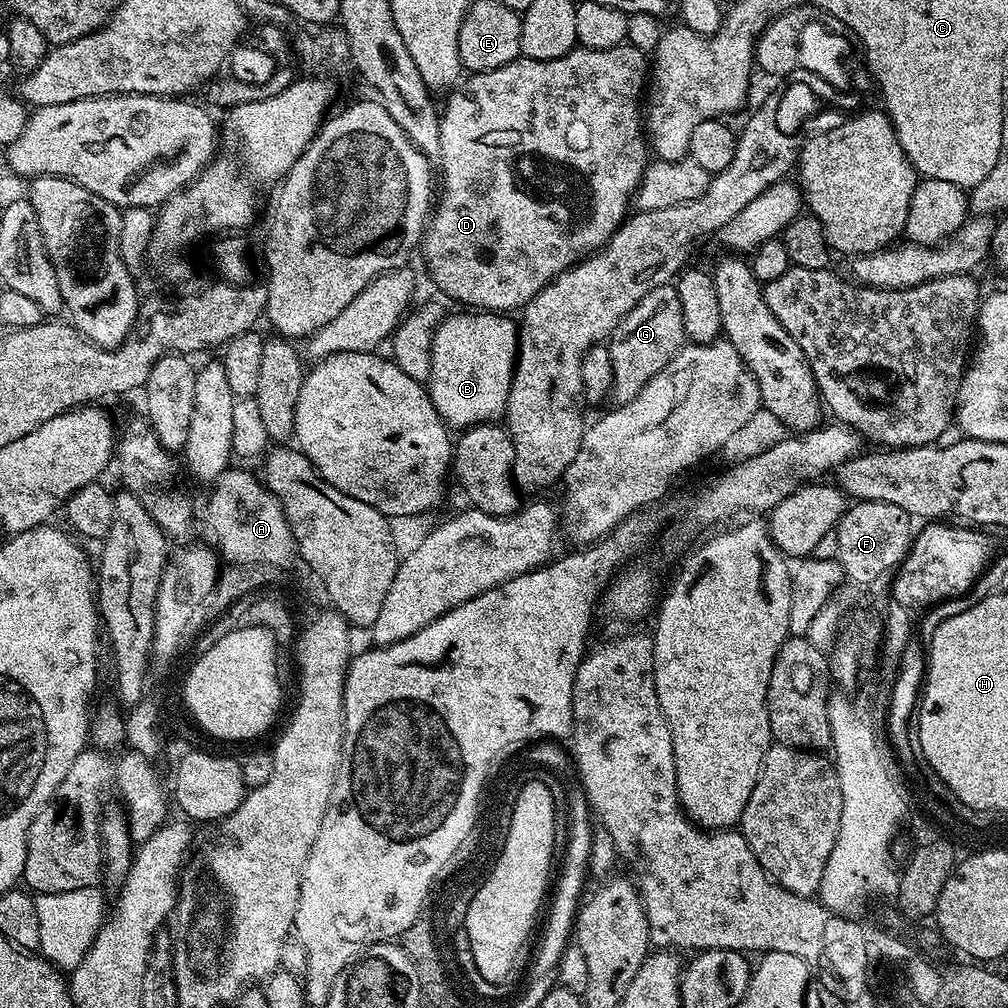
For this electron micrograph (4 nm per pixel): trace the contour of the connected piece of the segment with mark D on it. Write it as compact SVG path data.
M627 42L607 48L590 50L579 46L567 52L562 58L553 60L530 60L521 58L498 70L478 72L469 75L451 93L448 105L443 105L440 117L440 158L438 172L444 175L444 189L439 189L426 235L422 240L422 253L428 263L432 280L452 300L469 304L472 310L487 310L497 314L511 313L511 308L523 309L547 284L561 276L567 268L600 251L610 237L620 229L629 215L636 189L644 177L644 170L650 163L650 145L646 139L646 129L642 123L640 95L645 95L646 81L650 76L650 60L646 52Z

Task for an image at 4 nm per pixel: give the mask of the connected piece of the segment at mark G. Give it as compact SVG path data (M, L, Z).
M665 286L650 290L630 314L620 320L620 325L612 331L607 341L610 350L610 362L614 362L614 383L610 393L617 405L633 400L662 370L680 353L686 343L684 323L682 322L682 302L678 298L675 287Z

